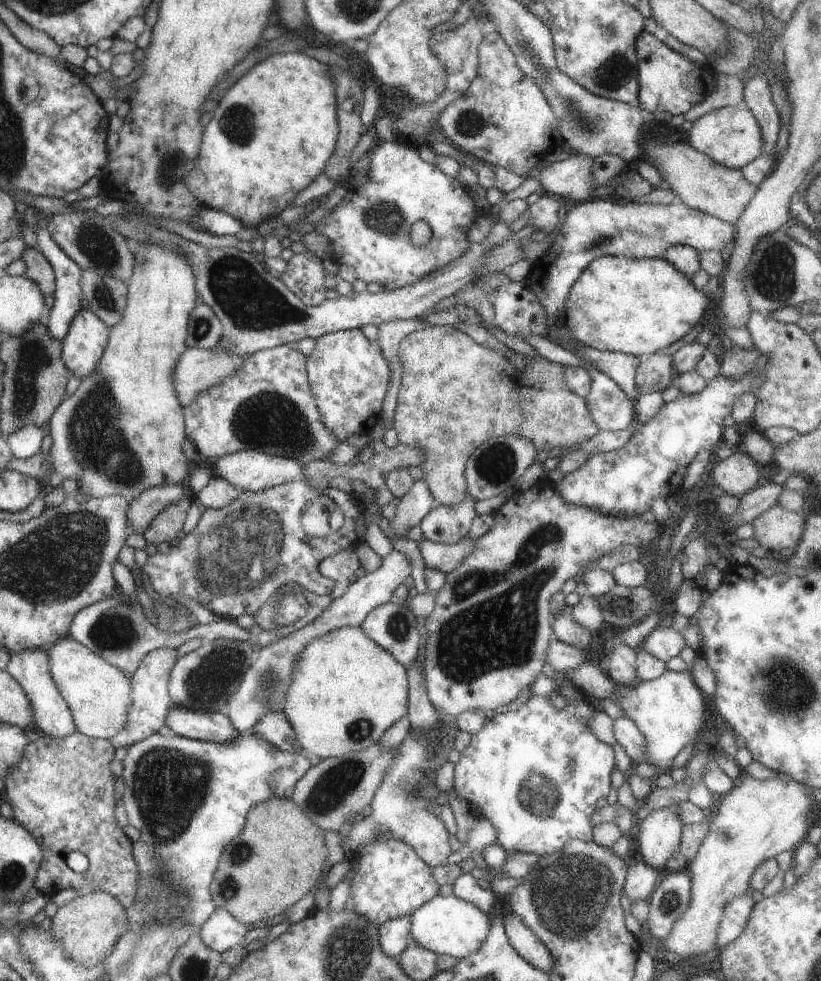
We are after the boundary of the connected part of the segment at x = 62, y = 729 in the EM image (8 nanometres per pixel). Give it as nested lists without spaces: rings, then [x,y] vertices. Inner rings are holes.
[[[25,647],[18,652],[13,652],[6,664],[5,671],[20,684],[24,694],[30,700],[34,714],[34,726],[42,734],[46,734],[50,738],[64,738],[77,731],[71,707],[62,698],[52,674],[50,674],[50,660],[48,660],[46,651],[42,651],[38,647]]]

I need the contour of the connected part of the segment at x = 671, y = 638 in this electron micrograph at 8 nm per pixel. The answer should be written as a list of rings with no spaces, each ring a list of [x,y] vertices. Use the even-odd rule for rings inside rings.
[[[663,621],[642,640],[638,649],[644,650],[644,652],[648,652],[666,663],[670,658],[678,656],[686,646],[688,644],[686,644],[683,631],[678,632],[678,630],[668,626],[666,621]]]

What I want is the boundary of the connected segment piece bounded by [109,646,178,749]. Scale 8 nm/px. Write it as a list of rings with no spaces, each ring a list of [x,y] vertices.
[[[154,648],[144,655],[140,664],[131,676],[131,698],[132,706],[128,710],[128,722],[124,730],[114,734],[109,740],[114,748],[128,748],[148,738],[151,734],[157,733],[162,726],[166,725],[166,714],[169,714],[171,700],[167,689],[168,676],[174,664],[176,664],[178,648]]]

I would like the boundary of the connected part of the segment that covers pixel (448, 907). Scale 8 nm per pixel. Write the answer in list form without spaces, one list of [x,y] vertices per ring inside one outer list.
[[[437,895],[411,914],[410,939],[426,950],[460,960],[480,950],[490,932],[491,924],[488,914],[484,914],[474,904],[460,900],[454,895]]]

